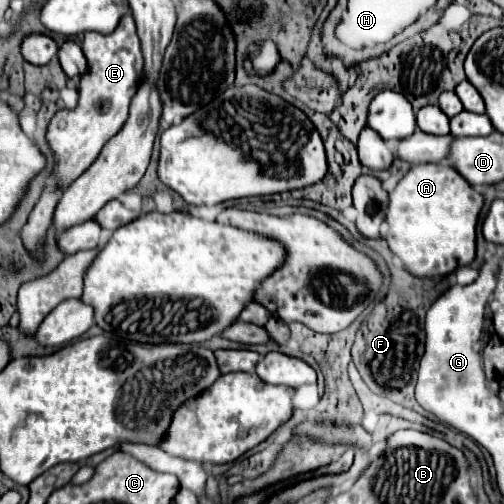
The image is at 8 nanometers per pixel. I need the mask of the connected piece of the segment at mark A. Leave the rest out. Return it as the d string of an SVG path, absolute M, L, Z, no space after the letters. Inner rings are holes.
M422 163L414 165L396 189L390 193L390 205L386 213L388 233L386 241L394 255L404 261L404 267L416 277L442 277L458 267L470 265L476 257L476 223L484 205L484 195L472 189L468 181L462 181L454 169L446 163Z

